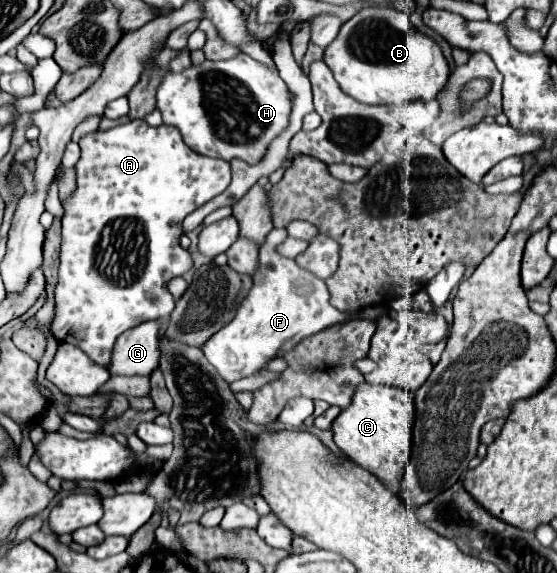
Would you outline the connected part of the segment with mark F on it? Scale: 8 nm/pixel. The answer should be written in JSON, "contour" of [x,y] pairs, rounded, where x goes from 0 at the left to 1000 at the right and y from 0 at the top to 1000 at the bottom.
{"contour":[[[483,408],[465,436],[465,468],[454,478],[454,499],[433,524],[422,555],[364,600],[364,618],[404,667],[458,653],[487,625],[512,618],[537,593],[637,551],[641,545],[610,545],[591,527],[583,489],[540,468],[526,450],[497,440],[501,408]]]}

